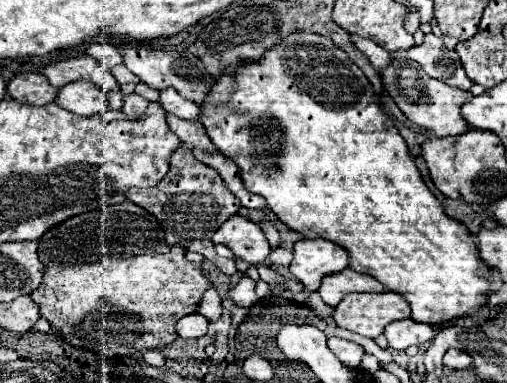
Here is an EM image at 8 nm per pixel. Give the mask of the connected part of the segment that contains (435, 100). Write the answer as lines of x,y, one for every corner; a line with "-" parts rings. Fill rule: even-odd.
394,58
392,64
382,72
382,82
388,94
398,104
398,108
406,114
406,118
414,122
416,126
432,132
432,136
446,138
446,136
464,134
468,130
468,122
460,114
460,108
464,102
472,98
472,92
452,88
436,78
428,78
428,74
424,74
424,70
416,66
416,62
406,60
406,58
400,58
400,60

